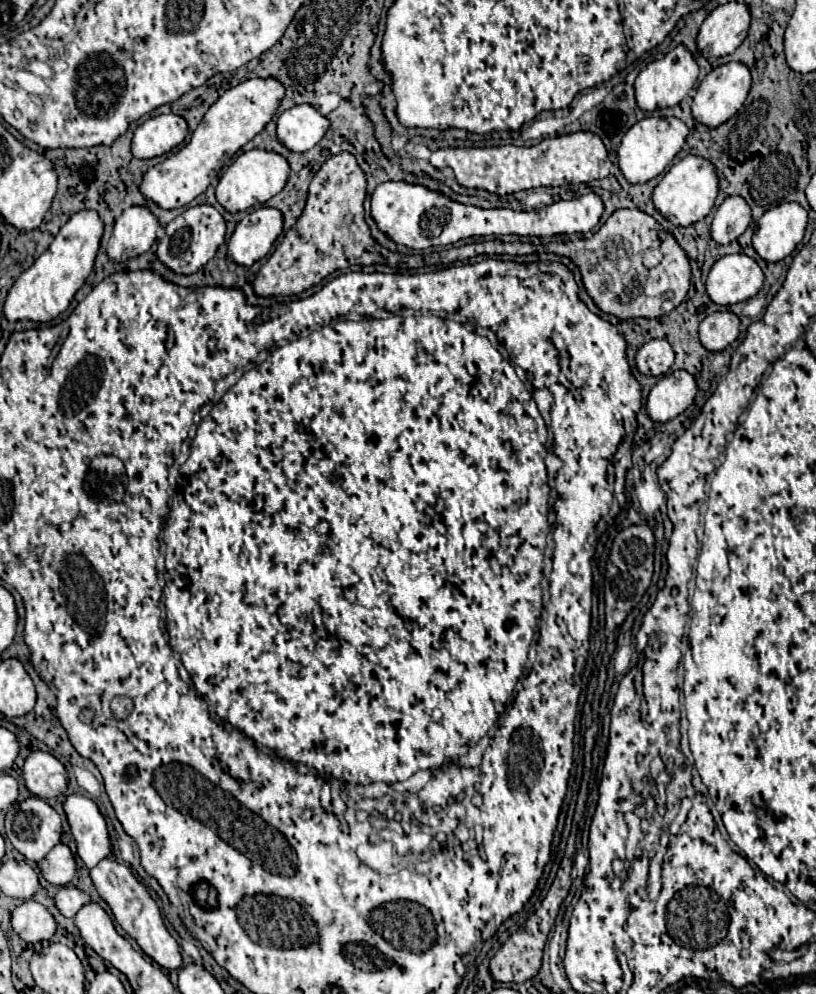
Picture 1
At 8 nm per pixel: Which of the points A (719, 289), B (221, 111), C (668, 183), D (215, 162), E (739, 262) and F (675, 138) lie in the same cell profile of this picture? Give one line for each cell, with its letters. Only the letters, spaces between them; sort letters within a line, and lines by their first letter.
A E
B D
C
F

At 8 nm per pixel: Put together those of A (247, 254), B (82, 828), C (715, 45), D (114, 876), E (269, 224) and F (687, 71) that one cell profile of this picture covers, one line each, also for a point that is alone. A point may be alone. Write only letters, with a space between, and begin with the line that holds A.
A E
B
C
D
F

